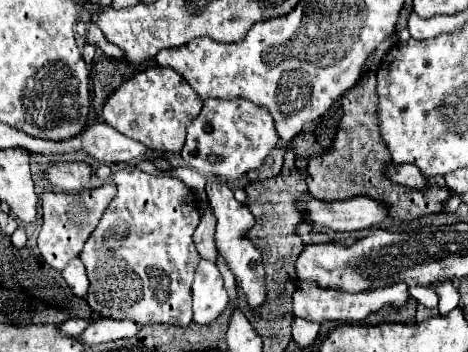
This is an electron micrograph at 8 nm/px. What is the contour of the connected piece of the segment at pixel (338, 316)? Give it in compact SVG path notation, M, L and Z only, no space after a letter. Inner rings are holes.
M301 281L293 294L293 314L296 318L322 322L322 320L346 320L346 322L360 322L368 314L384 308L384 306L404 306L410 300L408 286L398 282L394 286L384 286L378 290L362 290L358 294L348 294L344 290L334 288L320 288L316 282Z

